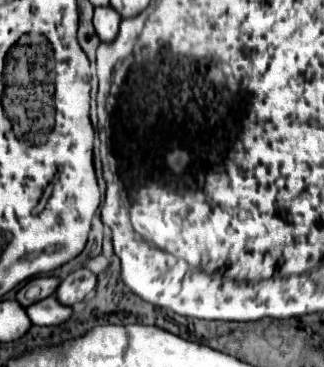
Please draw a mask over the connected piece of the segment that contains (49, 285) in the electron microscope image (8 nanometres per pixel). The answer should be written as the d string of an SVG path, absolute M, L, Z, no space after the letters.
M56 276L32 278L30 282L26 282L26 284L18 290L16 298L18 298L18 302L20 302L24 308L28 308L30 304L40 302L40 300L52 296L52 294L56 292L58 284L60 284L60 278L56 278Z

